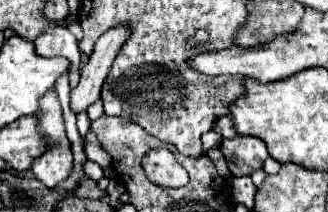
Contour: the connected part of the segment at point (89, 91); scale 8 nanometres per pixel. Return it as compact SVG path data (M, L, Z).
M118 24L100 36L86 66L82 66L80 70L78 86L70 92L70 106L74 112L86 110L92 102L100 98L102 82L108 76L110 66L118 56L118 52L122 50L128 36L130 36L130 30L124 24Z

